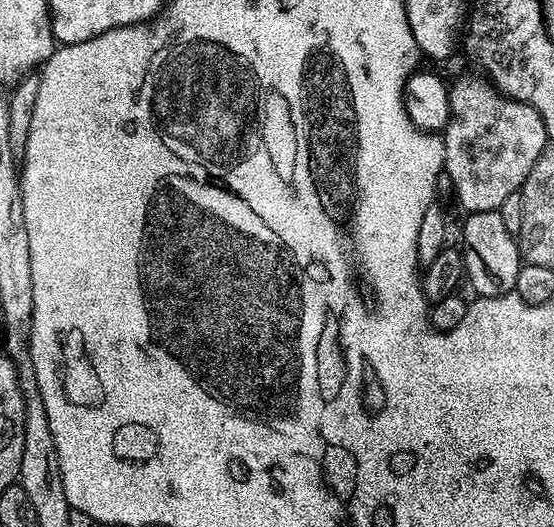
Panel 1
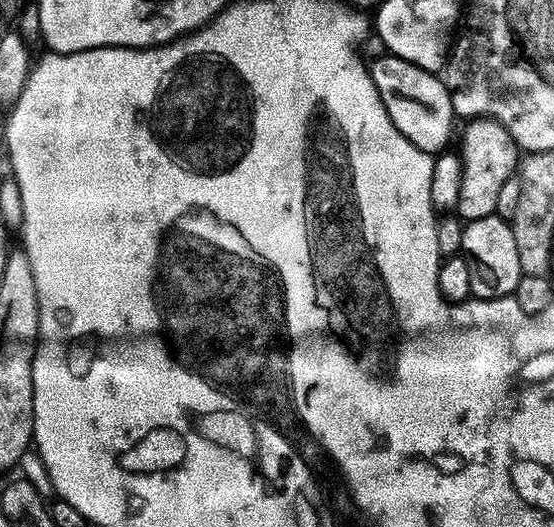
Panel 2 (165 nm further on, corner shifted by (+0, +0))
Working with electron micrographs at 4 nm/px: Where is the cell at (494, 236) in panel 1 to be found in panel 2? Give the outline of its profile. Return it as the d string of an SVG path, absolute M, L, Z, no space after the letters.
M495 214L467 221L460 252L470 266L470 286L477 301L500 302L505 299L503 296L511 297L515 293L522 273L518 262L518 242L514 242L514 230L509 221Z

